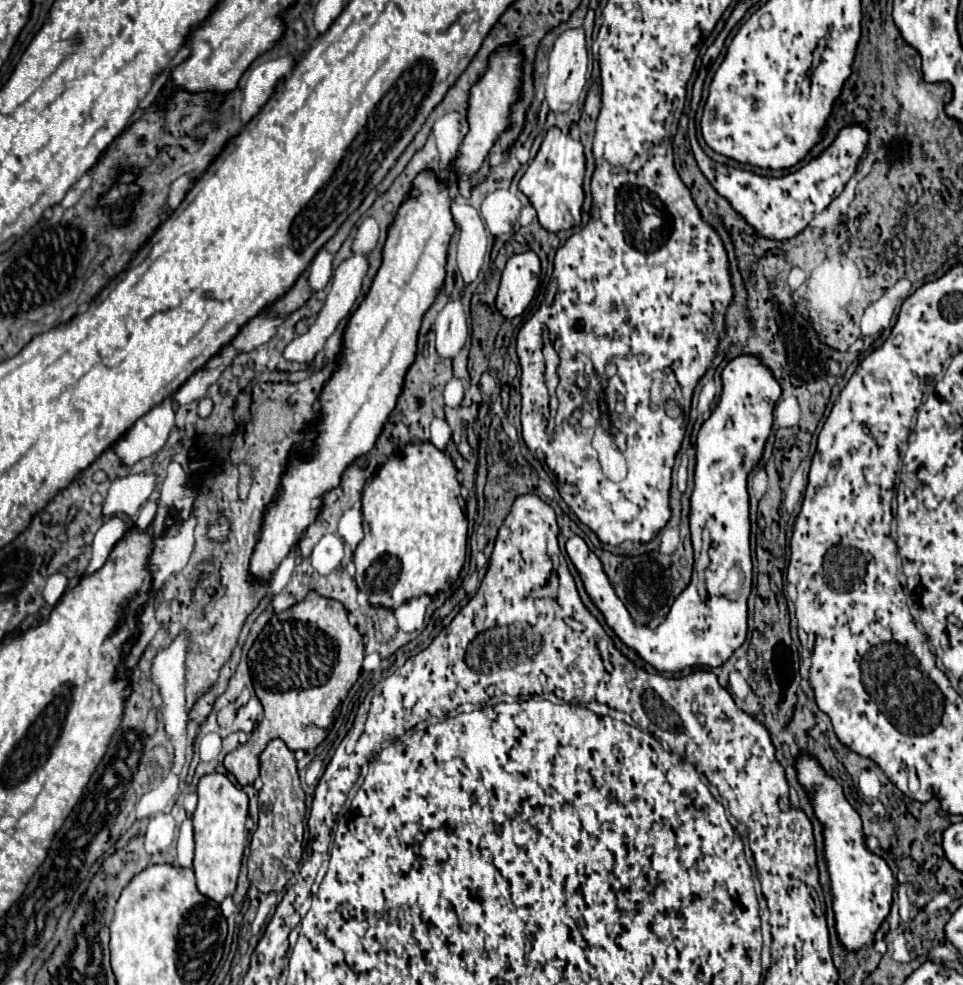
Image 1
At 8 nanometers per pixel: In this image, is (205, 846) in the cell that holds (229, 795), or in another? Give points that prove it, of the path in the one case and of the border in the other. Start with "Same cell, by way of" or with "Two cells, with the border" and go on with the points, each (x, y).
Same cell, by way of (225, 802), (209, 840)

